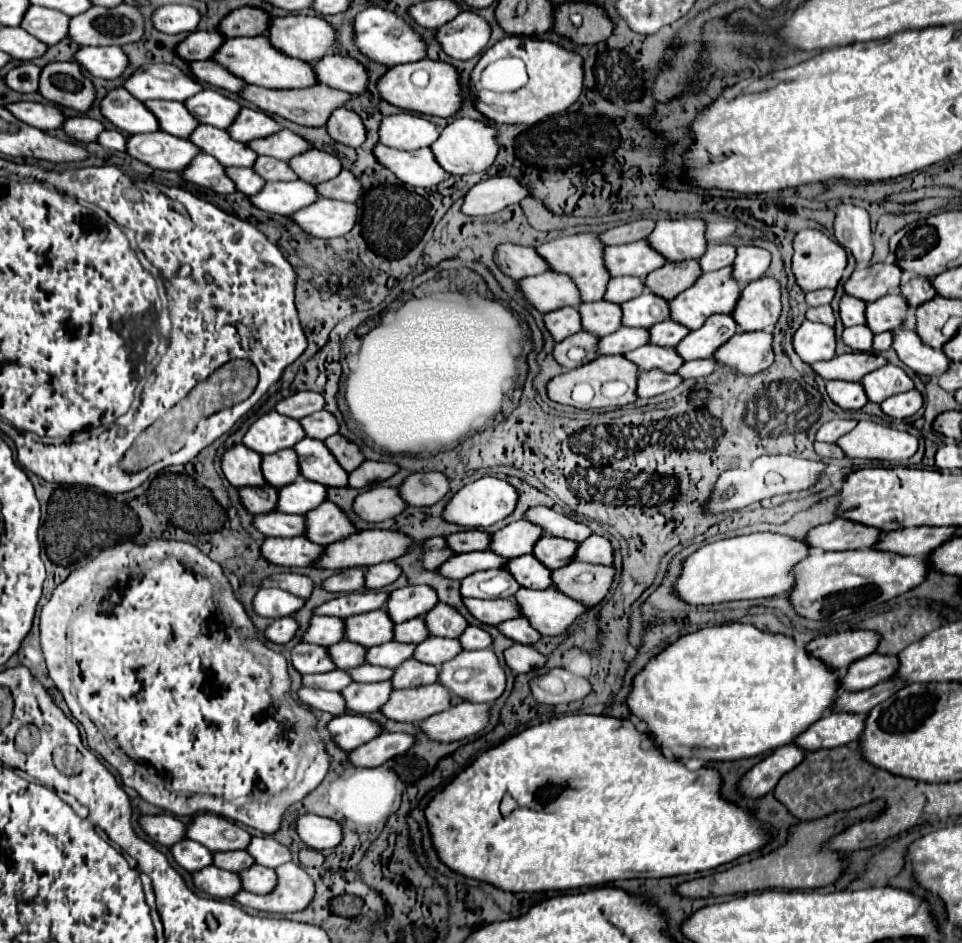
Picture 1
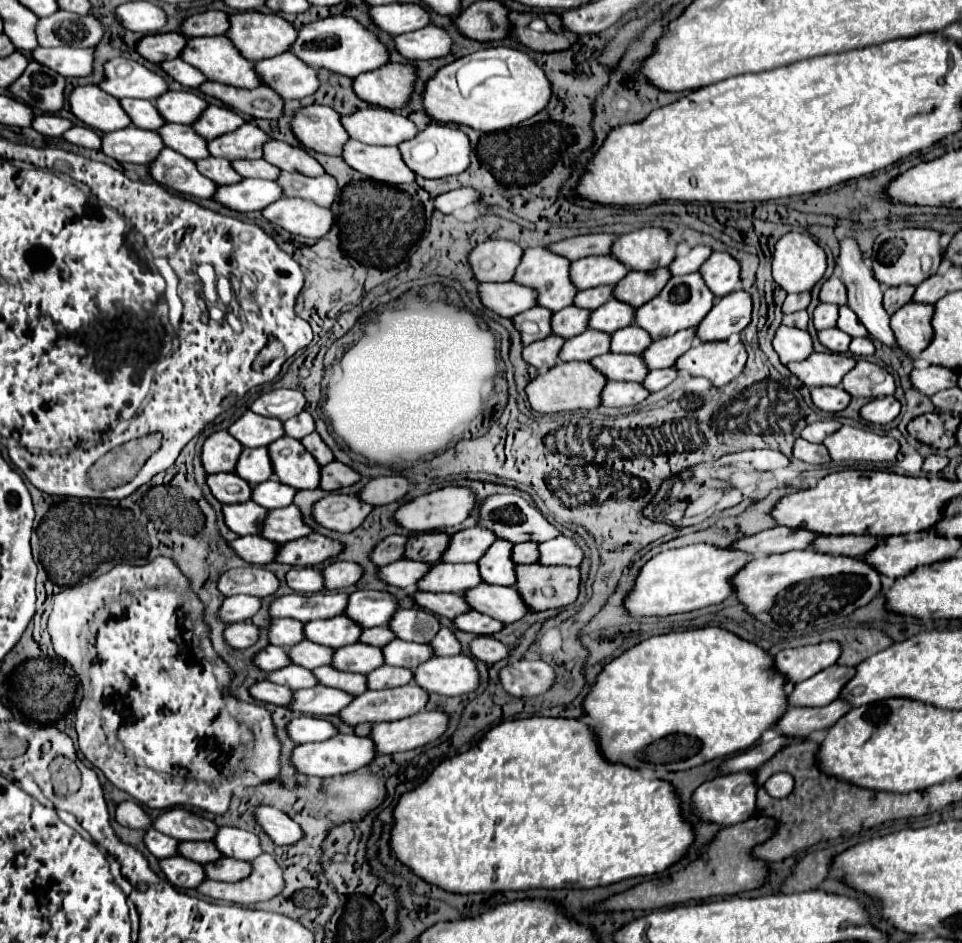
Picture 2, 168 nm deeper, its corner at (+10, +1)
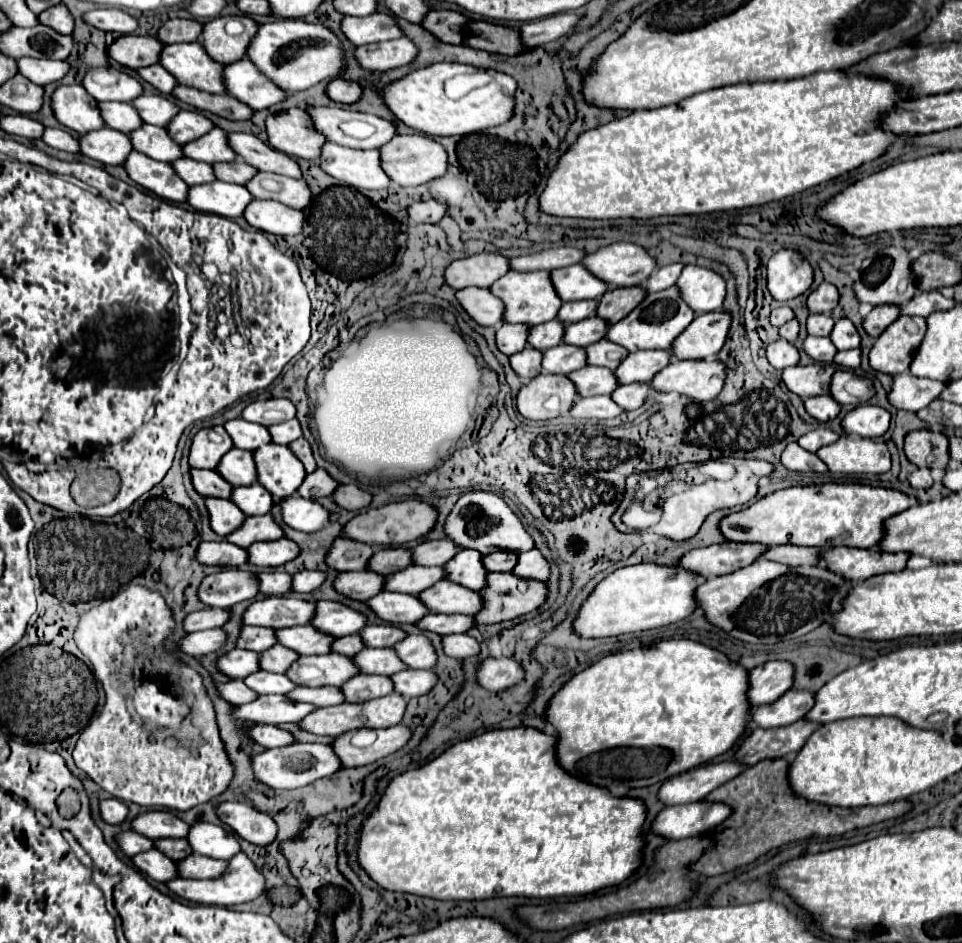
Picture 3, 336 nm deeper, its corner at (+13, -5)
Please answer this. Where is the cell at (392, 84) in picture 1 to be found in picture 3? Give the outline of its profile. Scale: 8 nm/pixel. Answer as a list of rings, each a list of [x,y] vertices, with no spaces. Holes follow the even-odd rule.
[[[335,79],[329,83],[327,87],[327,95],[337,101],[337,103],[355,103],[357,99],[361,99],[363,87],[357,81],[349,81],[349,79]]]

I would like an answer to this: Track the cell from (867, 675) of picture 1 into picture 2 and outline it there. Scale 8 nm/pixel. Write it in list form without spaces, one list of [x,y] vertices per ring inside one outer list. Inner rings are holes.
[[[832,665],[808,681],[794,685],[792,693],[788,695],[788,707],[824,707],[838,699],[840,689],[850,681],[854,669],[852,667],[838,667]]]

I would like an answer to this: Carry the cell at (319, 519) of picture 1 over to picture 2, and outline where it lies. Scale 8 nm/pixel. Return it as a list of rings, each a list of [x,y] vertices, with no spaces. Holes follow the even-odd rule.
[[[288,505],[282,509],[268,511],[268,515],[262,523],[260,537],[268,539],[268,541],[276,541],[278,545],[284,545],[284,543],[288,543],[296,537],[304,537],[308,533],[312,533],[312,529],[308,525],[304,525],[298,507]]]

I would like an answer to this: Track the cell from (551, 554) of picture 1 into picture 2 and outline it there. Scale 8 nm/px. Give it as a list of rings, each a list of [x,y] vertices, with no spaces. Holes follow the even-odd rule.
[[[532,541],[518,543],[512,547],[512,561],[514,563],[536,563],[536,549],[538,549],[538,543],[532,543]]]

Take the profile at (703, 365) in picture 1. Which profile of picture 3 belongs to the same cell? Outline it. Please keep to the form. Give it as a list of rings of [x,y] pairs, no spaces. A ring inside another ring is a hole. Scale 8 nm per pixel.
[[[631,383],[631,385],[621,385],[613,391],[613,401],[621,405],[625,411],[639,409],[643,401],[649,397],[649,383]]]

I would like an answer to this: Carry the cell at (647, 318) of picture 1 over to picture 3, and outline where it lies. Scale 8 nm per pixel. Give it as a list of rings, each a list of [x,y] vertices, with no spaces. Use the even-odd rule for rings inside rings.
[[[589,317],[583,319],[581,323],[573,323],[565,327],[565,343],[569,345],[579,345],[579,347],[589,347],[591,343],[597,343],[599,339],[605,337],[605,331],[609,329],[609,323],[601,317]]]

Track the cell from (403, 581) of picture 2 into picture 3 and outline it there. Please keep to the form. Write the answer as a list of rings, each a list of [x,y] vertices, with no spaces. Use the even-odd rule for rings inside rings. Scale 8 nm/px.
[[[349,571],[349,573],[339,573],[335,581],[335,589],[351,599],[357,601],[367,601],[371,595],[381,593],[381,583],[385,583],[385,575],[377,575],[375,571]]]

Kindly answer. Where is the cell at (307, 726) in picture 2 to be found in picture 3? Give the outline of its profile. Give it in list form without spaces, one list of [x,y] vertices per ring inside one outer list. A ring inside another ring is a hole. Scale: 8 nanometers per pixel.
[[[255,725],[249,735],[263,745],[265,749],[273,749],[273,747],[285,747],[285,745],[293,745],[297,739],[291,731],[285,731],[281,727],[273,727],[273,725]]]

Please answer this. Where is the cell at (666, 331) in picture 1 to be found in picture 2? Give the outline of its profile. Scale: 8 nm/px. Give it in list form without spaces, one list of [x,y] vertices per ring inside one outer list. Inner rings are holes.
[[[628,325],[624,329],[618,329],[610,335],[610,351],[612,353],[642,353],[652,339],[648,333],[644,335],[642,329],[636,329],[636,325]]]

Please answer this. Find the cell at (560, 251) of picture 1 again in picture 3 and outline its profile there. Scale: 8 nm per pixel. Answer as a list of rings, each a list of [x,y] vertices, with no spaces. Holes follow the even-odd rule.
[[[509,271],[507,275],[503,275],[491,285],[491,291],[499,299],[503,299],[507,323],[529,323],[533,327],[533,325],[551,321],[557,317],[557,311],[561,309],[561,303],[563,303],[553,287],[549,271],[527,271],[527,273]]]

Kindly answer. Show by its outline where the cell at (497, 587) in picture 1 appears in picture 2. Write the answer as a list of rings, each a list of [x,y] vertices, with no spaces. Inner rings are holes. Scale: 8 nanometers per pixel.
[[[434,563],[430,571],[416,583],[420,591],[434,593],[462,593],[472,585],[478,585],[480,575],[476,563]]]

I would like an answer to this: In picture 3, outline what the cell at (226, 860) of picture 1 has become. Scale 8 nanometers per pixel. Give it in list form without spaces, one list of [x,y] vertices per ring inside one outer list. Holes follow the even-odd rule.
[[[157,839],[155,847],[167,855],[169,859],[173,859],[175,863],[179,863],[179,859],[185,859],[187,855],[191,855],[191,847],[187,839]]]

